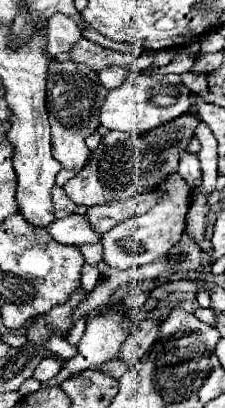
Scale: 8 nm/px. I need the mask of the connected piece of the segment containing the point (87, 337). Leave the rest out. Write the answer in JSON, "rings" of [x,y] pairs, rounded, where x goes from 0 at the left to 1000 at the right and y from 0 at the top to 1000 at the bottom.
{"rings":[[[484,770],[484,775],[422,775],[387,789],[378,819],[342,848],[342,868],[280,892],[280,907],[227,931],[187,939],[187,951],[262,946],[307,922],[351,907],[431,907],[484,882],[520,882],[564,833],[582,804],[582,779]]]}

